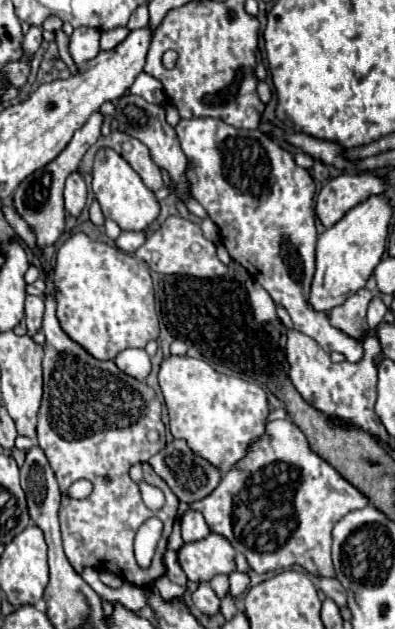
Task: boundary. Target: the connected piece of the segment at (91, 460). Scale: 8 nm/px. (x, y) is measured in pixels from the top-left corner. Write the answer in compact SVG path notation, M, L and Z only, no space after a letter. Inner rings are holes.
M57 291L43 295L45 315L41 329L47 341L43 345L45 385L37 435L39 447L49 459L49 465L61 489L59 519L65 555L77 573L81 573L83 567L93 567L97 571L111 571L123 581L129 581L137 587L145 587L165 571L163 553L179 505L175 493L147 463L147 459L151 459L165 447L161 403L157 401L151 387L119 371L115 361L99 361L91 357L61 329L55 315L55 295ZM135 463L141 463L145 481L163 491L165 505L159 511L151 511L145 507L139 487L129 479L129 467ZM79 479L87 479L93 483L93 493L87 499L71 499L67 495L67 489ZM149 517L159 517L165 527L151 565L139 567L133 555L133 537L141 523Z

